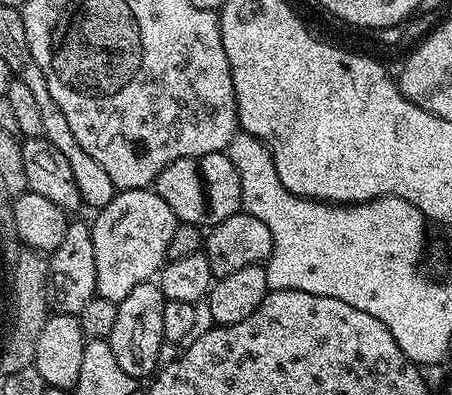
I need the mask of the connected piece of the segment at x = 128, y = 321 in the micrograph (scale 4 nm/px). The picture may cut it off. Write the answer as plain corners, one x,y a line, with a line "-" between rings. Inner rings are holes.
150,280
137,283
137,287
133,287
133,291
129,291
129,295
125,295
125,299
117,303
117,319
113,322
109,340
113,347
113,355
117,355
117,364
129,375
147,379
160,368
159,356
165,343
161,327
164,300
158,284

